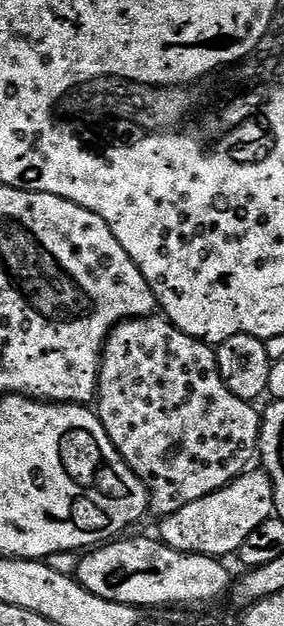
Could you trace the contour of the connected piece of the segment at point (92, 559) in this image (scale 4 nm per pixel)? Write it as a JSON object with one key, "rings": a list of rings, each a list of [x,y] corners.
{"rings":[[[136,536],[133,540],[116,538],[105,542],[91,550],[85,551],[80,565],[74,569],[76,581],[90,594],[98,594],[98,598],[106,598],[110,602],[126,602],[126,606],[134,606],[141,610],[147,608],[168,608],[171,604],[212,604],[220,595],[230,588],[228,572],[215,556],[203,556],[193,552],[179,552],[166,546],[159,538],[151,540],[148,536]]]}

